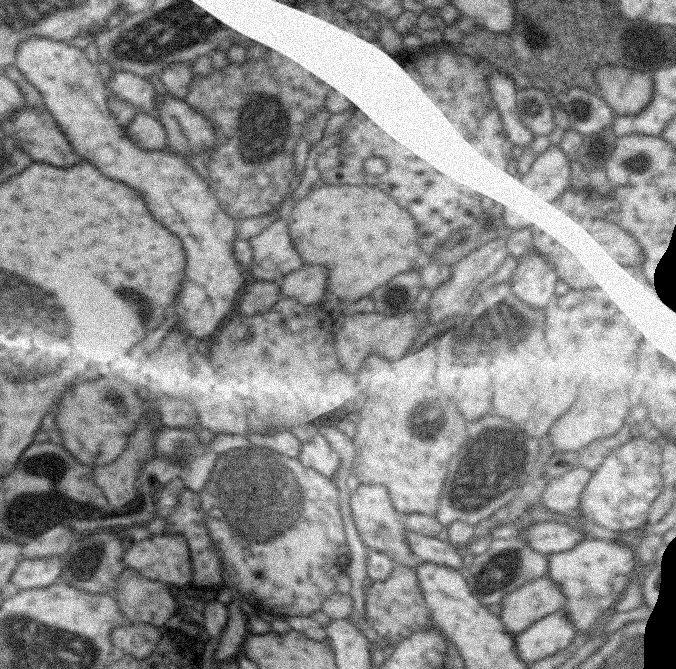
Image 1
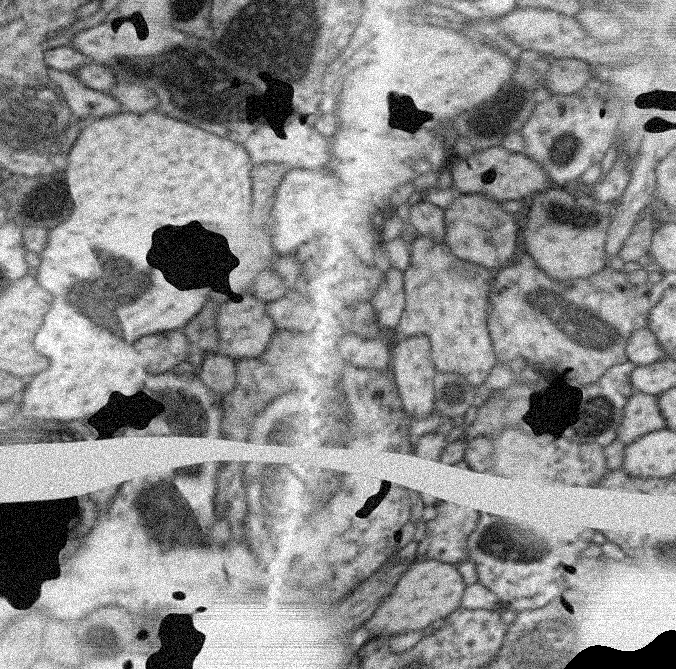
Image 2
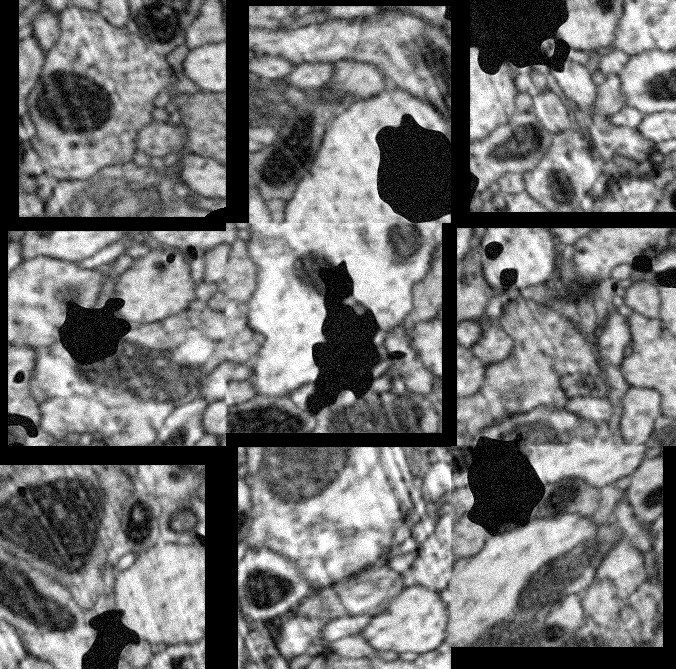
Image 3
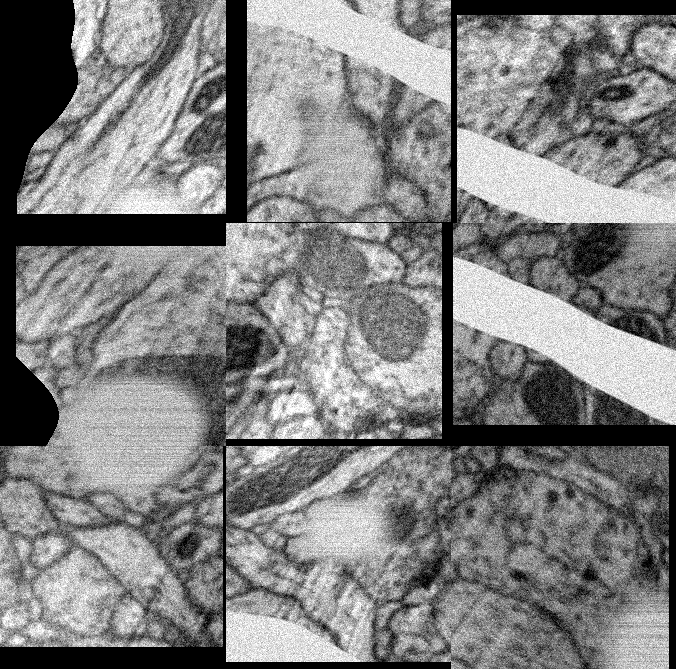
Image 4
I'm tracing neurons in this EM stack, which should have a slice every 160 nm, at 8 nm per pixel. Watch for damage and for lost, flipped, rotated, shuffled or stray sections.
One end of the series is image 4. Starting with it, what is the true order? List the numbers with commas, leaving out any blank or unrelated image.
4, 1, 2, 3

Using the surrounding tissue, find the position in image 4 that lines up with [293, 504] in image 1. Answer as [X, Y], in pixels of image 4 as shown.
[422, 317]

